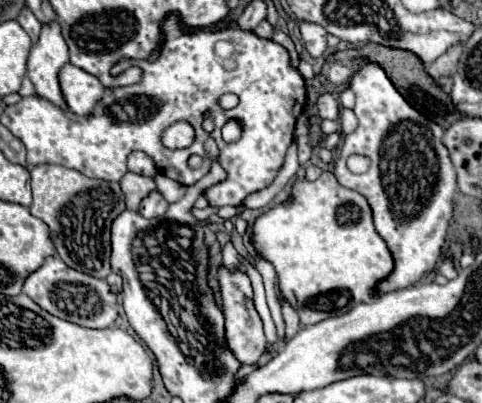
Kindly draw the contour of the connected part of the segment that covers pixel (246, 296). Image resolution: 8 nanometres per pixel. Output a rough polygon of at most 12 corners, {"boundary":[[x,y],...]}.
{"boundary":[[220,267],[226,339],[252,365],[266,351],[246,273]]}

